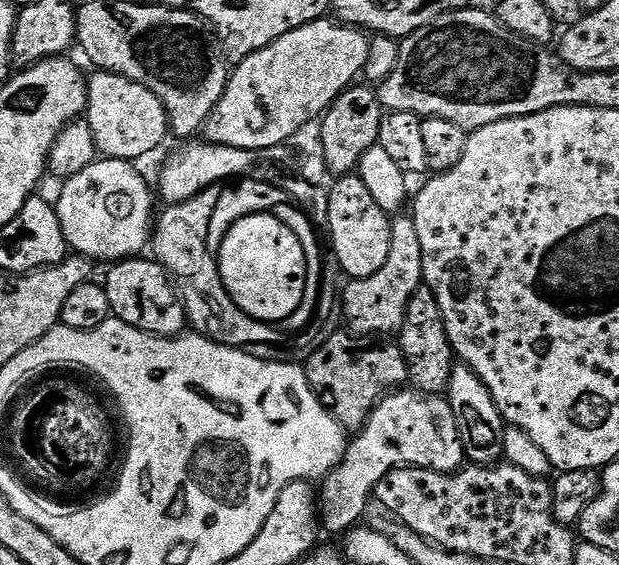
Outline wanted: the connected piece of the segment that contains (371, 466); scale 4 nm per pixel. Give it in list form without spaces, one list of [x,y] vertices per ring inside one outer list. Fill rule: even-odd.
[[[398,389],[382,399],[368,417],[362,430],[349,440],[346,455],[320,483],[318,514],[321,530],[339,537],[354,530],[370,494],[375,494],[382,479],[394,468],[403,466],[402,451],[410,455],[411,467],[427,467],[429,471],[453,473],[467,462],[460,441],[454,411],[442,395],[424,395],[417,389]],[[358,519],[358,520],[357,520]]]

